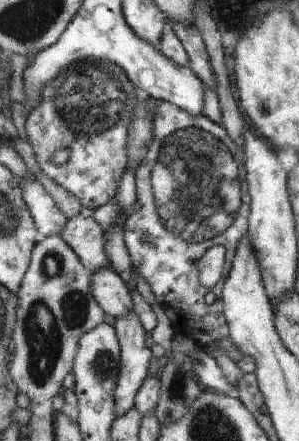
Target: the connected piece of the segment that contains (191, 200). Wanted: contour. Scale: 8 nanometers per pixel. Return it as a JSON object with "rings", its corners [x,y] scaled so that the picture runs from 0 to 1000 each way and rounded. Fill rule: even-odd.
{"rings":[[[528,229],[508,277],[515,317],[452,385],[458,458],[468,467],[415,501],[418,556],[455,621],[478,624],[498,642],[518,667],[518,683],[572,726],[585,755],[649,771],[702,810],[722,794],[736,794],[763,812],[796,821],[813,805],[766,760],[742,703],[742,660],[776,608],[793,549],[829,528],[836,442],[813,383],[813,351],[746,286],[699,272],[682,259],[639,261],[572,231]],[[712,558],[753,560],[756,594],[746,628],[712,651],[689,653],[672,646],[656,596]]]}

